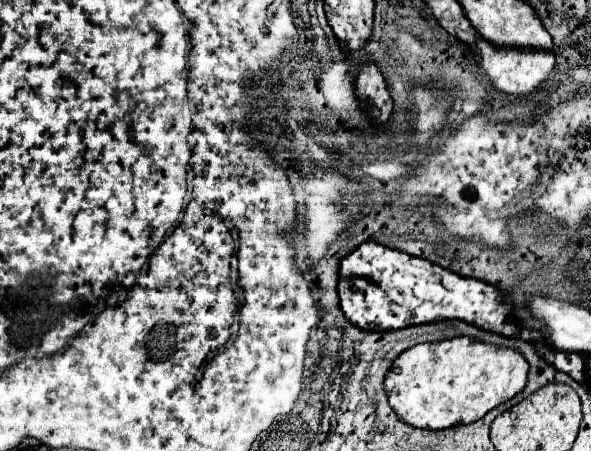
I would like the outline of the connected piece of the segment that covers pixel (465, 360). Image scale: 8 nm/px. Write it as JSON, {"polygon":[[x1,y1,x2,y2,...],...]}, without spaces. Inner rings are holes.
{"polygon":[[454,337,448,341,416,345,400,353,398,359,392,363,392,369,386,373,384,391,388,395,390,407,406,425,440,431,482,419,482,415,486,415,490,409,520,393,526,385,526,375,528,375,528,363,518,351,480,343,470,337],[394,367,398,367,400,373,394,373]]}

